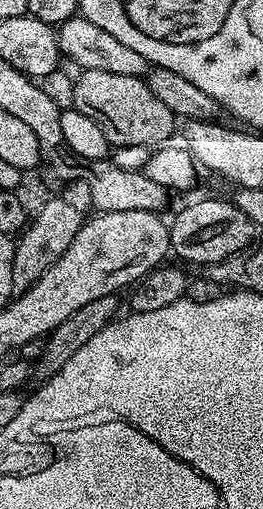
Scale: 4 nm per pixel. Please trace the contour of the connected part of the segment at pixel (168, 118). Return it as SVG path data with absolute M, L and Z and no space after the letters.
M104 69L83 70L82 76L75 78L73 110L82 111L88 117L92 117L100 125L100 129L106 135L107 144L115 148L128 146L142 146L149 149L157 148L165 144L174 131L176 117L172 109L164 103L147 85L145 78L137 75L121 75L120 73L108 73Z

